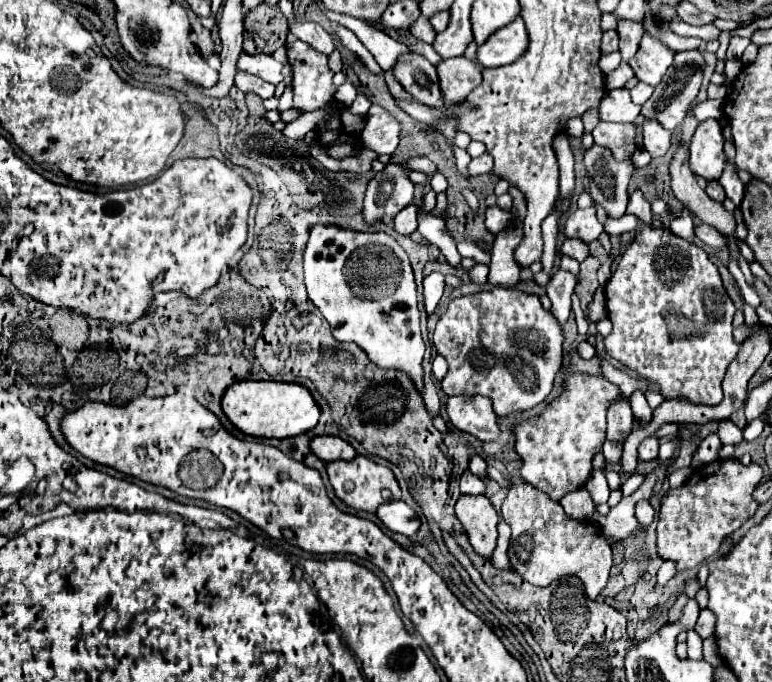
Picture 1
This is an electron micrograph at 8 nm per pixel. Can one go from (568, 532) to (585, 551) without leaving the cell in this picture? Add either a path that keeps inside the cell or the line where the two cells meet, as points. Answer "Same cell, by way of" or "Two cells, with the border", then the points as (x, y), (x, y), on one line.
Same cell, by way of (583, 546)

